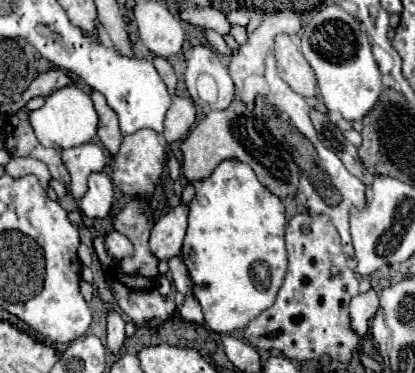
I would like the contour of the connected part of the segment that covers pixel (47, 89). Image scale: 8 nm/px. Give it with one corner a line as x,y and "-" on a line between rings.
50,70
50,72
46,72
46,74
40,74
40,76
30,84
30,88
22,94
22,102
26,104
26,102
28,102
30,98
34,98
34,96
48,96
50,92
54,92
54,90
66,86
66,84
70,84
70,78
68,78
62,70

